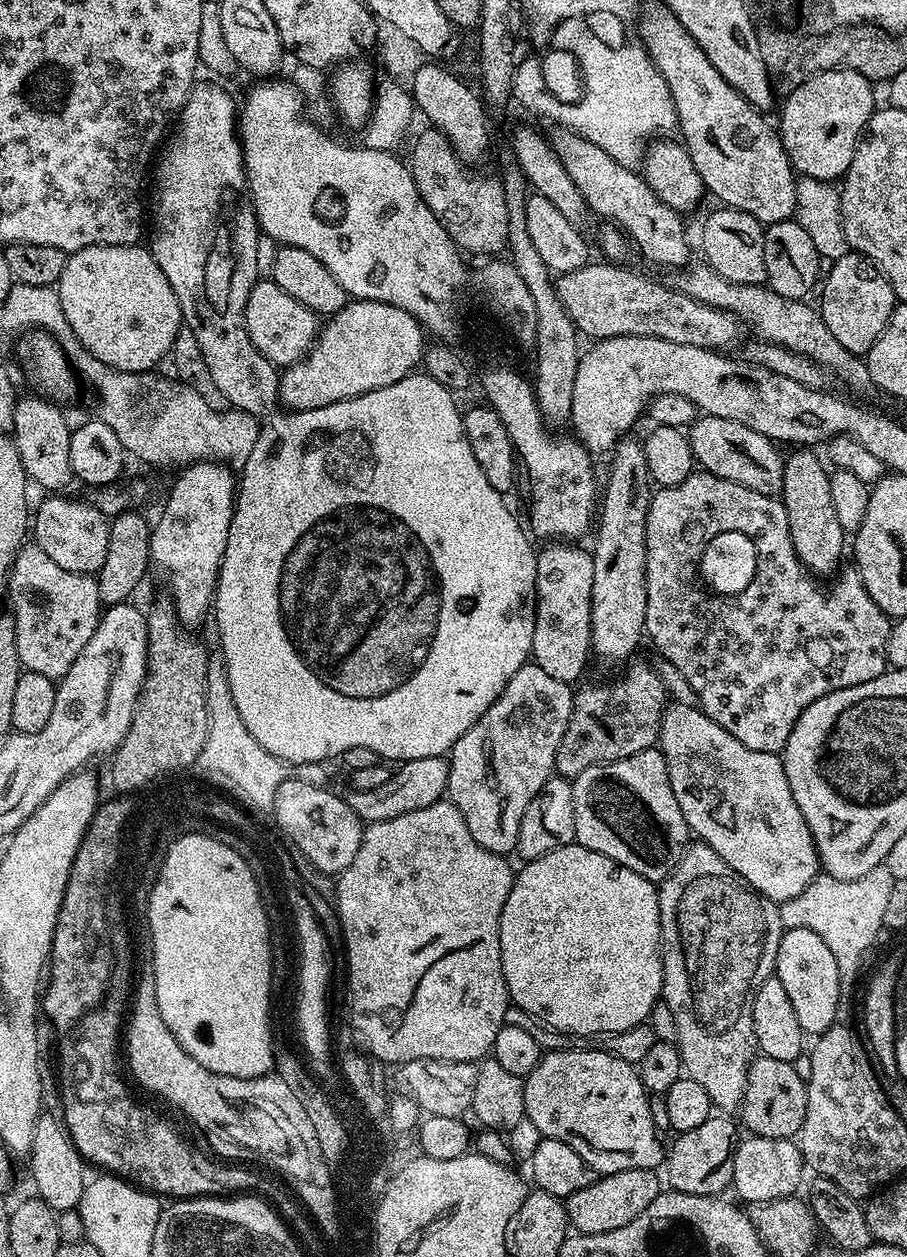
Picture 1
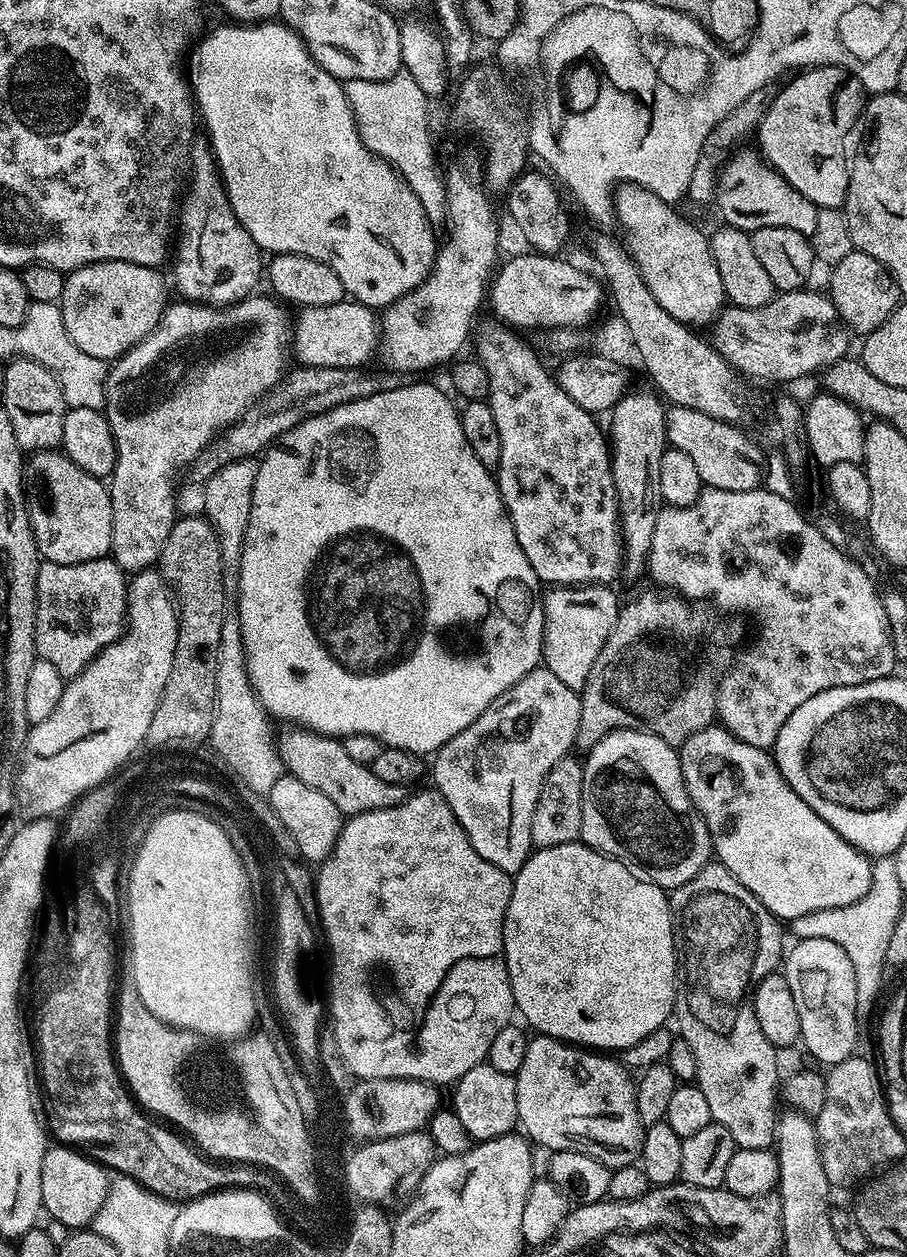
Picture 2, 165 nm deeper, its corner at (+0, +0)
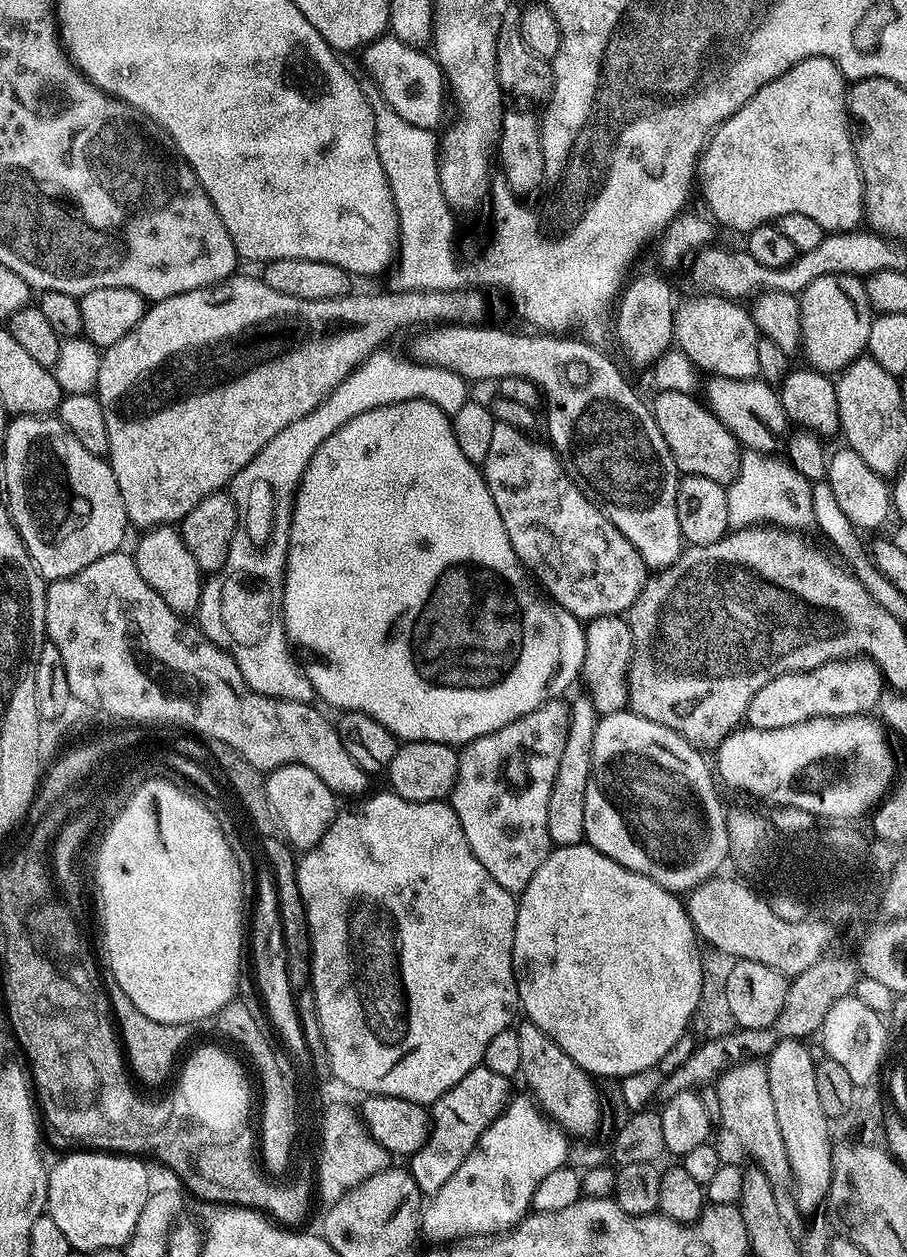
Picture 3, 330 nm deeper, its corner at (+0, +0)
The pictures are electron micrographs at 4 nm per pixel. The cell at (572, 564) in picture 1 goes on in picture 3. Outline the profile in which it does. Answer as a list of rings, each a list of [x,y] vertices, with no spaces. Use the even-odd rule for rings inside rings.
[[[598,616],[587,621],[584,629],[583,691],[600,716],[625,711],[628,699],[628,663],[632,657],[632,635],[627,619],[619,616]]]

